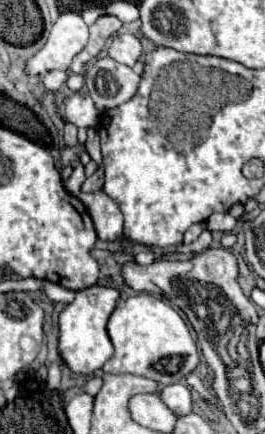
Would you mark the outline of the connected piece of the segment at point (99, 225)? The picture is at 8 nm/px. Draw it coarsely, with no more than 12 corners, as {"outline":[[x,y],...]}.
{"outline":[[103,190],[81,192],[97,236],[123,236],[123,214]]}

